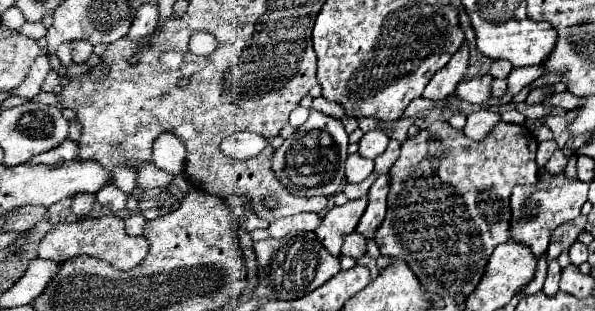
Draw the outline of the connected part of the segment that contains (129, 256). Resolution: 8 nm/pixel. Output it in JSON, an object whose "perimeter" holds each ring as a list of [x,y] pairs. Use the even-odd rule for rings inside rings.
{"perimeter":[[[114,215],[98,217],[98,219],[88,217],[74,223],[58,223],[44,235],[38,249],[38,257],[52,259],[56,263],[64,263],[70,257],[78,257],[78,255],[92,255],[112,263],[122,271],[130,271],[130,267],[136,267],[146,257],[146,253],[148,253],[148,241],[144,237],[126,235],[124,221]]]}

